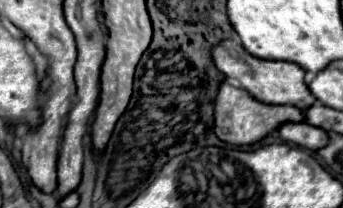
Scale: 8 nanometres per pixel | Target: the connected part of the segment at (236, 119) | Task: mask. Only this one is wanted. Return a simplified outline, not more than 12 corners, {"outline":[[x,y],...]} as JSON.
{"outline":[[220,84],[214,134],[252,146],[284,122],[294,106],[270,106],[244,88]]}

